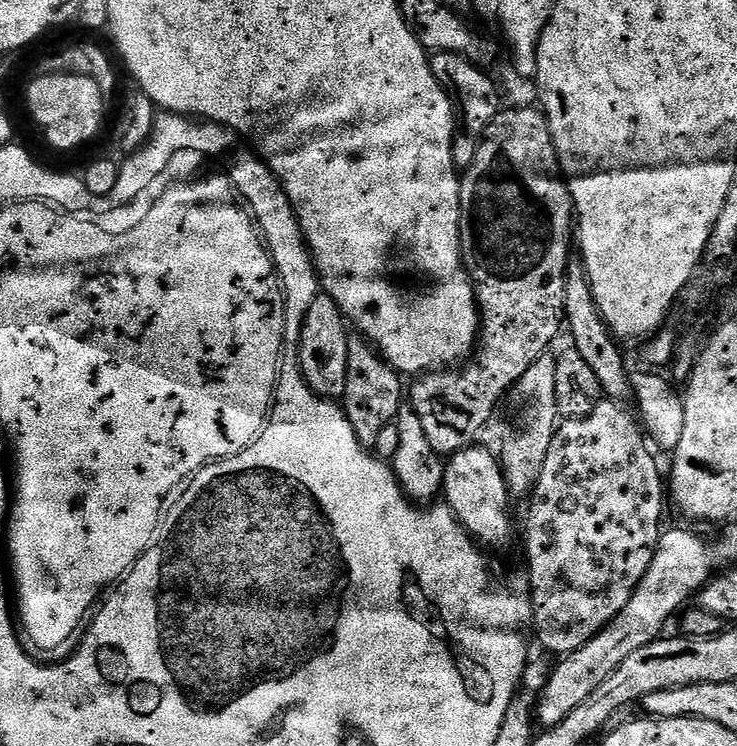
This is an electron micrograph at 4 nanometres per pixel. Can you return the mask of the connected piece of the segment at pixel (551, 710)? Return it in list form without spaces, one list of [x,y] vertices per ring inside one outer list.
[[[672,528],[668,532],[667,529],[656,546],[650,570],[646,570],[642,582],[638,582],[630,602],[622,606],[622,614],[615,616],[601,632],[590,638],[586,646],[567,653],[561,659],[564,661],[556,669],[551,669],[538,705],[539,723],[544,728],[552,728],[562,722],[562,718],[566,718],[570,710],[582,706],[582,702],[586,702],[586,698],[590,698],[590,694],[594,694],[594,690],[598,690],[598,686],[602,686],[602,682],[606,682],[606,678],[610,678],[610,674],[614,674],[614,670],[618,670],[618,666],[634,654],[634,650],[642,650],[642,646],[657,639],[663,633],[660,631],[664,623],[672,615],[675,617],[689,603],[687,600],[691,596],[693,599],[708,583],[713,575],[712,555],[715,552],[714,545],[707,544],[692,532],[683,532],[680,528]]]

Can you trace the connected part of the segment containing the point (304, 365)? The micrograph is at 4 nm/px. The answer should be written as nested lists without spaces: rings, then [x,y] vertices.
[[[319,294],[307,301],[308,313],[304,325],[298,328],[300,334],[300,371],[308,388],[326,400],[339,401],[346,390],[346,358],[348,357],[348,337],[350,325],[345,320],[338,302],[326,294]]]

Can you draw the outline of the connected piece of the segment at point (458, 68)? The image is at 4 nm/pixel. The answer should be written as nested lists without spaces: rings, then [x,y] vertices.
[[[438,52],[431,57],[431,62],[434,78],[444,87],[444,91],[451,95],[455,111],[462,120],[464,115],[465,124],[463,120],[452,137],[452,157],[457,169],[463,170],[475,162],[488,123],[502,111],[500,92],[496,89],[495,82],[484,73],[487,71],[481,65],[473,64],[465,56],[453,52]]]

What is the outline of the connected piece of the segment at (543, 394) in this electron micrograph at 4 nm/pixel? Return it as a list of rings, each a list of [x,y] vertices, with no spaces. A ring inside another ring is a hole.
[[[552,352],[545,353],[538,358],[526,374],[516,385],[517,393],[520,392],[523,400],[528,404],[526,418],[522,422],[521,432],[504,432],[500,436],[498,459],[503,470],[504,481],[507,482],[507,492],[511,501],[527,501],[536,482],[541,477],[542,469],[549,454],[550,443],[560,422],[560,415],[556,402],[556,370],[557,355]]]

